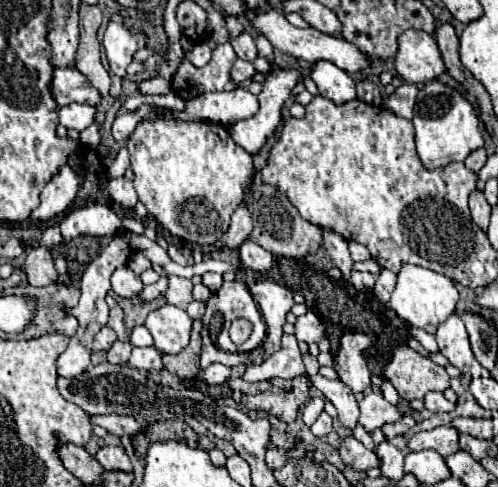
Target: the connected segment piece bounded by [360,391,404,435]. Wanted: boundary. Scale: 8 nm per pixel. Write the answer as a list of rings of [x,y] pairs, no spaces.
[[[372,391],[360,401],[360,425],[370,435],[386,423],[396,423],[400,417],[404,417],[404,413],[390,405],[380,391]]]

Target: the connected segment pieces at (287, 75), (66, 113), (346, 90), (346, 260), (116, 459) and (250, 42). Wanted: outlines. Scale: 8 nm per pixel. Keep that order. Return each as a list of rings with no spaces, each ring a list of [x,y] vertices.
[[[296,69],[272,71],[264,81],[262,93],[258,95],[260,111],[250,119],[242,119],[232,125],[232,139],[250,155],[256,155],[264,147],[264,143],[274,135],[276,127],[280,125],[280,109],[300,79],[302,77]]]
[[[70,103],[58,111],[58,121],[66,129],[84,131],[94,121],[94,113],[96,113],[96,107],[92,107],[92,105]]]
[[[314,61],[310,67],[310,79],[318,85],[318,91],[322,97],[334,101],[334,103],[346,103],[350,99],[356,99],[356,83],[350,79],[350,75],[342,69],[338,69],[330,61]]]
[[[324,229],[324,249],[328,253],[328,257],[332,259],[332,263],[342,271],[344,279],[350,279],[352,273],[352,259],[350,259],[350,251],[348,251],[348,243],[344,237],[340,237],[338,233]]]
[[[102,447],[96,459],[106,471],[132,471],[132,463],[122,447]]]
[[[240,33],[240,35],[234,37],[230,43],[232,43],[232,47],[234,47],[234,51],[236,51],[236,55],[238,55],[240,59],[250,61],[250,63],[256,59],[256,41],[252,39],[252,35]]]

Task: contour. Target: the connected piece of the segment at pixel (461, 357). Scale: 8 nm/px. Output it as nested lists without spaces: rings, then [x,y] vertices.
[[[454,313],[450,315],[436,331],[436,341],[440,347],[440,353],[462,371],[462,375],[470,375],[476,377],[480,375],[482,367],[480,363],[474,359],[472,351],[470,351],[470,341],[466,335],[466,327],[462,323],[462,319]]]

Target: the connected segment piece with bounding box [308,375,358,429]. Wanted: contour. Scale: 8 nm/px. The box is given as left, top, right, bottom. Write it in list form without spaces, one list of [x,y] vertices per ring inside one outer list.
[[[322,375],[308,377],[308,379],[336,407],[340,423],[346,429],[354,429],[356,423],[358,423],[358,403],[356,403],[352,391],[340,379],[338,381],[330,381],[330,379],[322,377]]]

